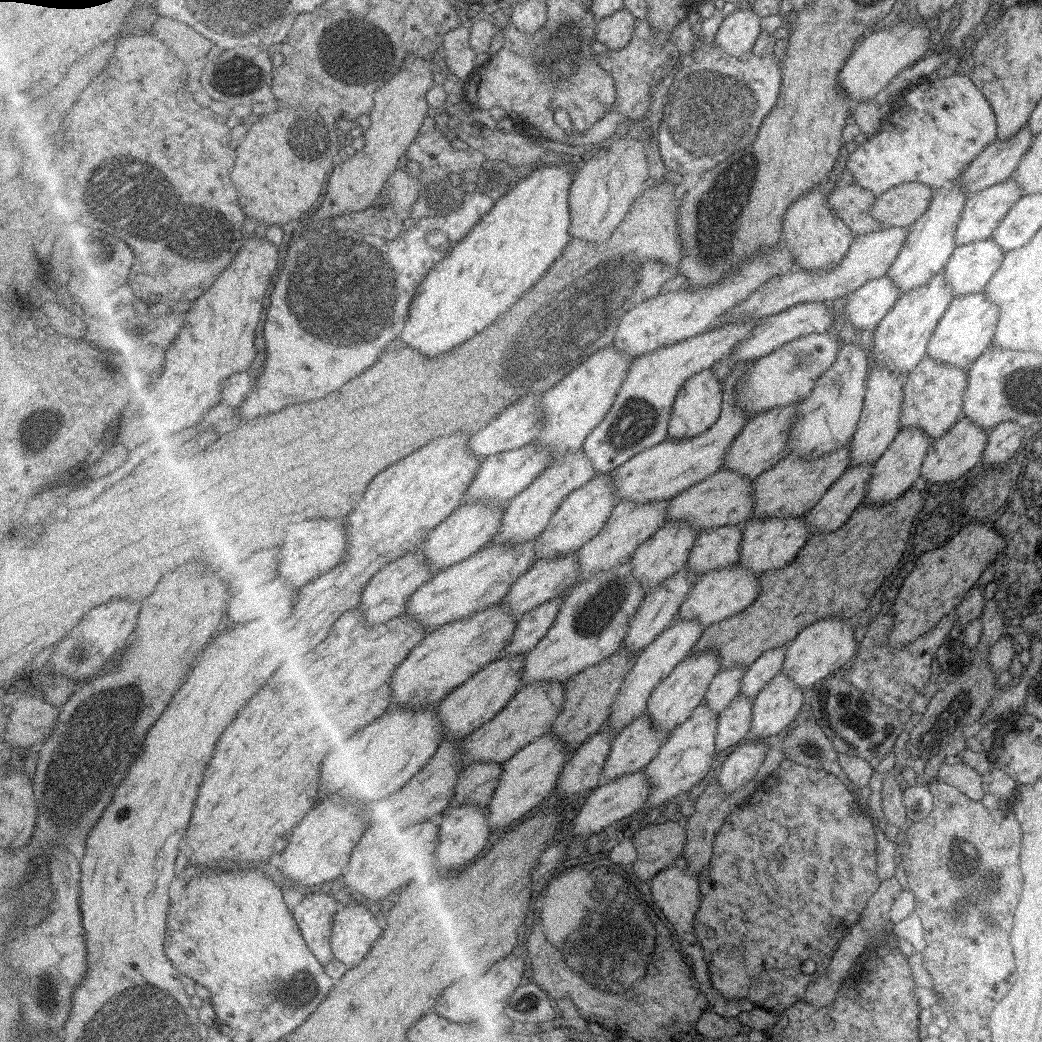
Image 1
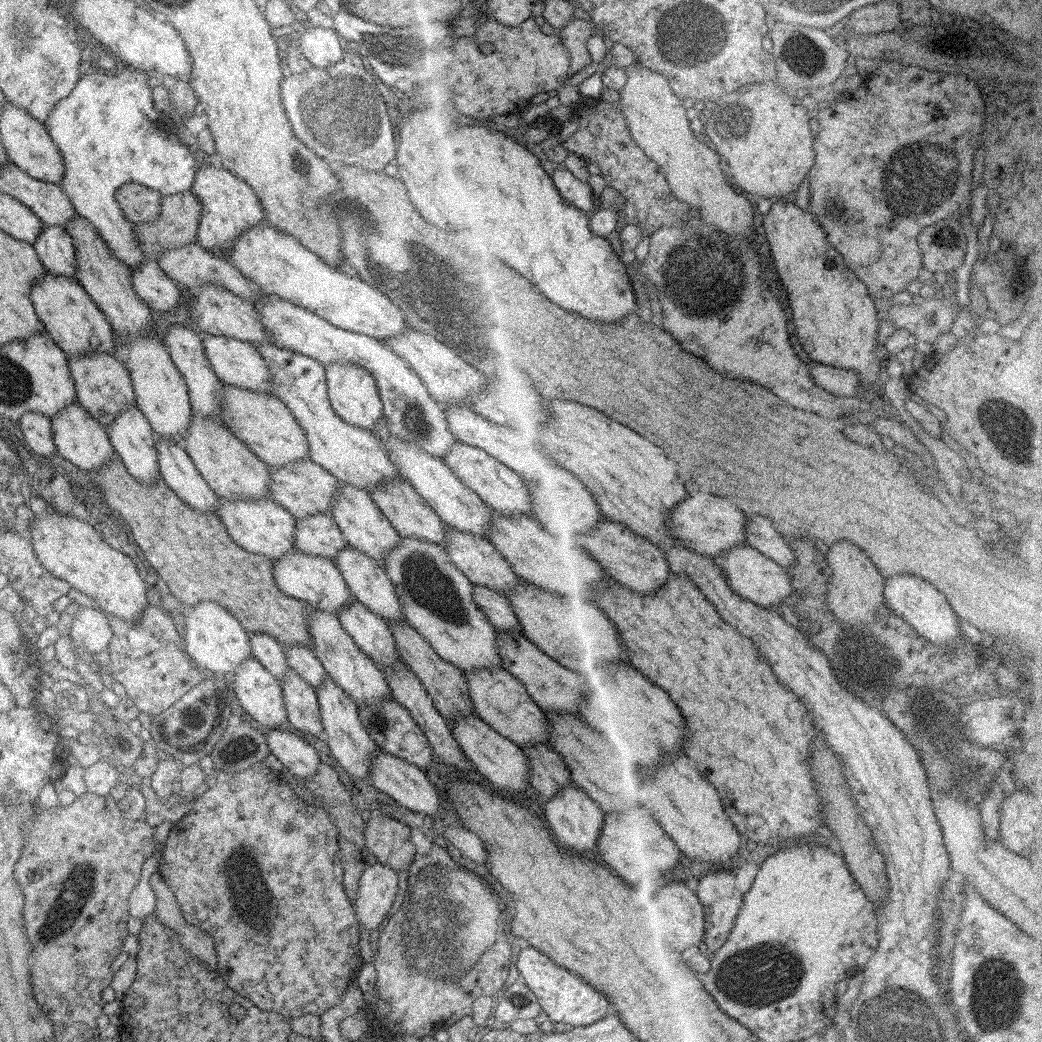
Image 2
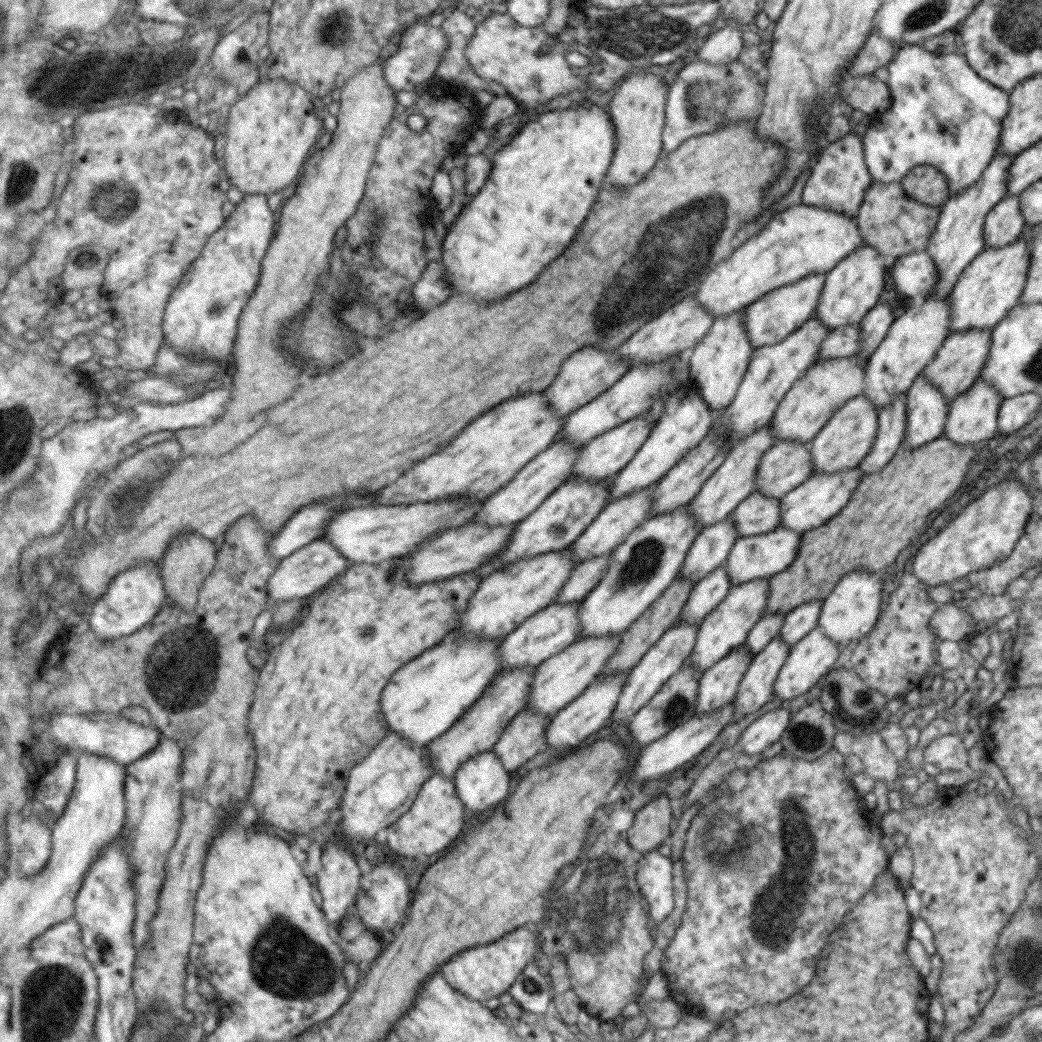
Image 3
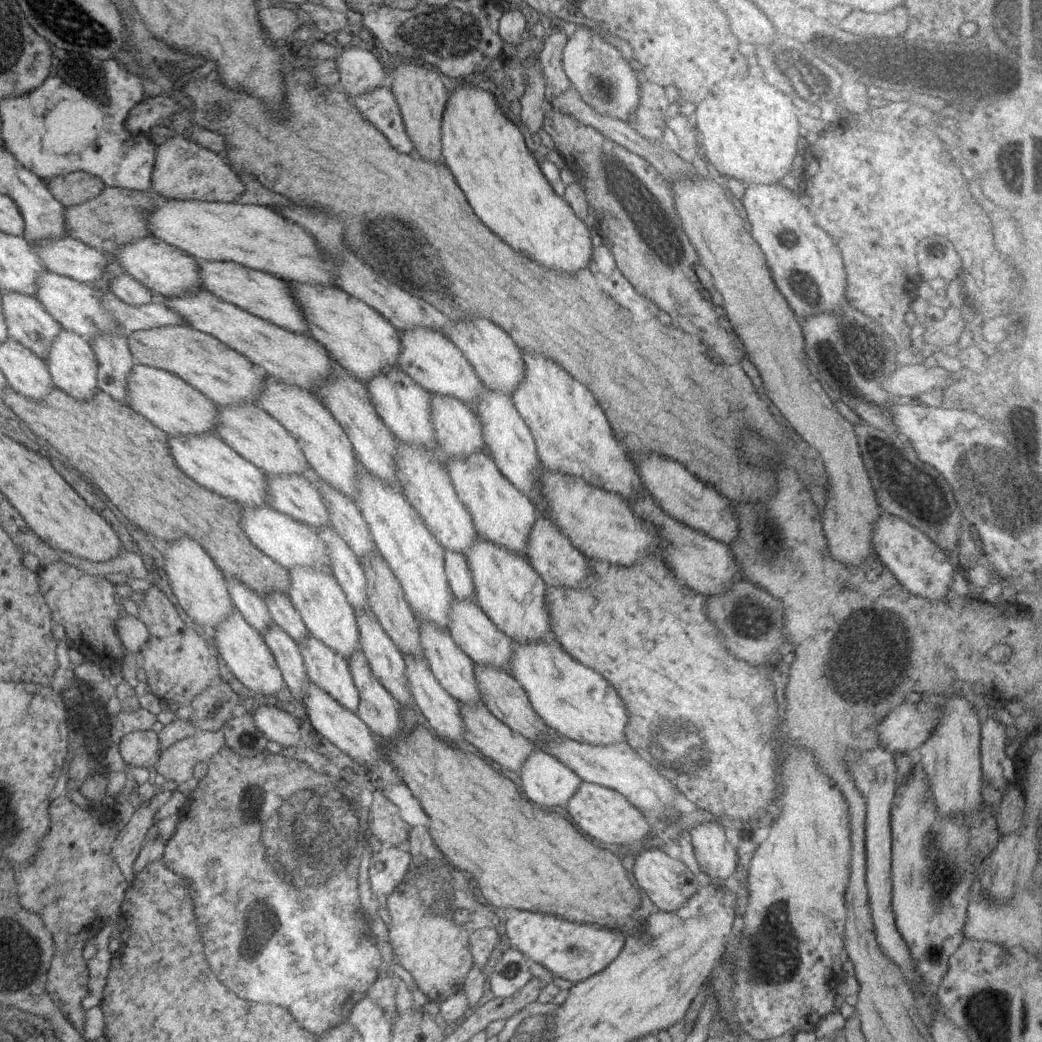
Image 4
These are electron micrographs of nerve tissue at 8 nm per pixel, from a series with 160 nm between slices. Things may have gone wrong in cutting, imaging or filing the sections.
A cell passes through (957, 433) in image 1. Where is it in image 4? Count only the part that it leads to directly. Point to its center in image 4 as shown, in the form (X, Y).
(26, 373)

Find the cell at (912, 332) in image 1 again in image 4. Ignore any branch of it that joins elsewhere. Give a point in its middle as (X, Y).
(44, 214)

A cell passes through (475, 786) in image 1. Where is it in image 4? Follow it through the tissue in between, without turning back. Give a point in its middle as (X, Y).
(494, 740)

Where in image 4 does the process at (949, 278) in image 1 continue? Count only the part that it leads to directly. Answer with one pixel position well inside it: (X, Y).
(0, 210)

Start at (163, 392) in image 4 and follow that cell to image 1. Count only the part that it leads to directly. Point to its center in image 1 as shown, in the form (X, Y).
(791, 488)

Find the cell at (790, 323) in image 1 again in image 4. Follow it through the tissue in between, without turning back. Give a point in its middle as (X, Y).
(163, 268)

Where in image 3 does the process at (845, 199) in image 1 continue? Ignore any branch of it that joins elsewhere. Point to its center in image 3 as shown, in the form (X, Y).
(885, 220)

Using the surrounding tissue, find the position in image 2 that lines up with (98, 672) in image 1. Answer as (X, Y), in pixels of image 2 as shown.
(938, 668)

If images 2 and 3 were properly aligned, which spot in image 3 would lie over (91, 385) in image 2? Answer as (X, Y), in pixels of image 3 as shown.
(953, 379)

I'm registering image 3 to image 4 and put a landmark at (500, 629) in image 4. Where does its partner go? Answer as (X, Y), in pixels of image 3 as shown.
(548, 602)

